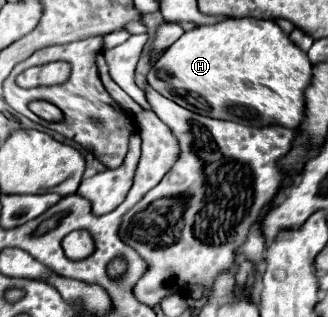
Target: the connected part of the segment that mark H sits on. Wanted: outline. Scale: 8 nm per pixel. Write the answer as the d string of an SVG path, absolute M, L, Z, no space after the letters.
M226 18L210 26L196 26L184 32L150 68L148 84L162 96L174 100L186 110L210 118L232 120L254 128L284 126L296 128L304 118L304 90L310 84L312 64L296 44L280 30L274 20Z

